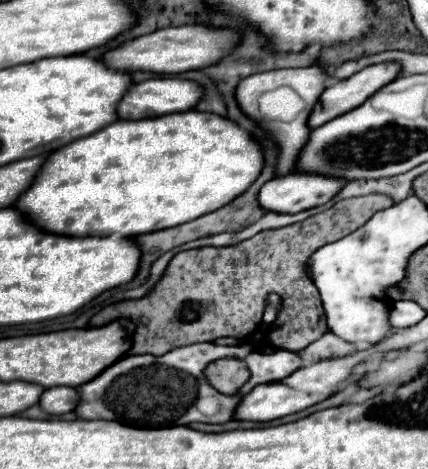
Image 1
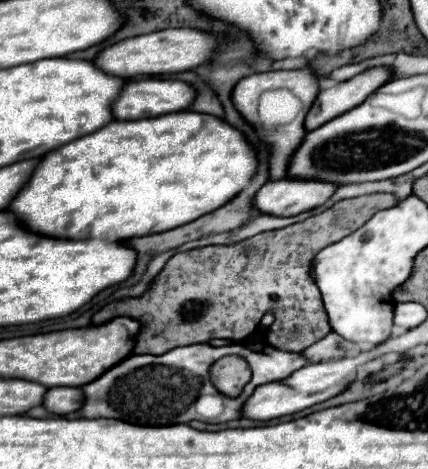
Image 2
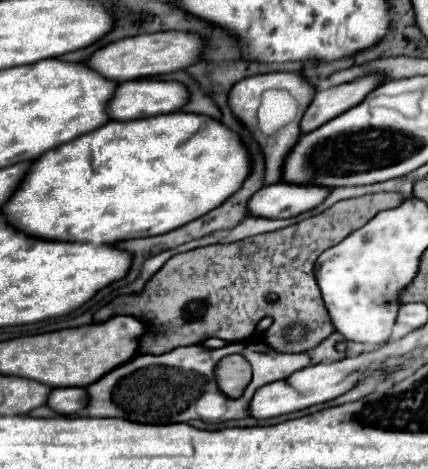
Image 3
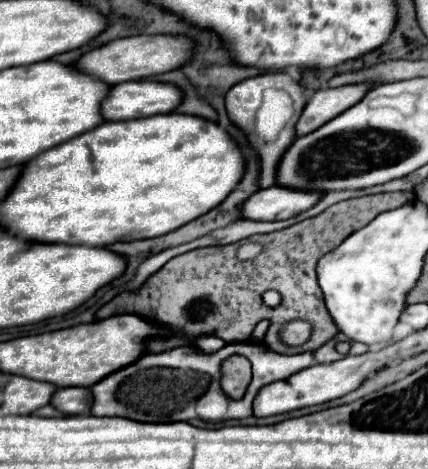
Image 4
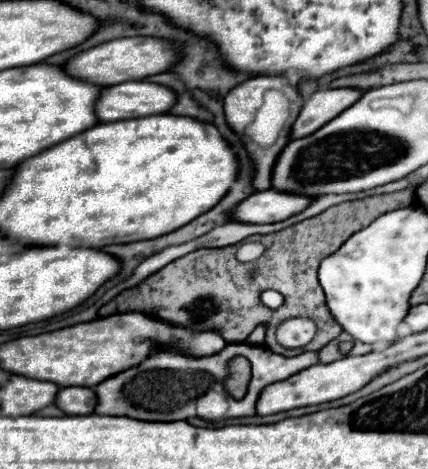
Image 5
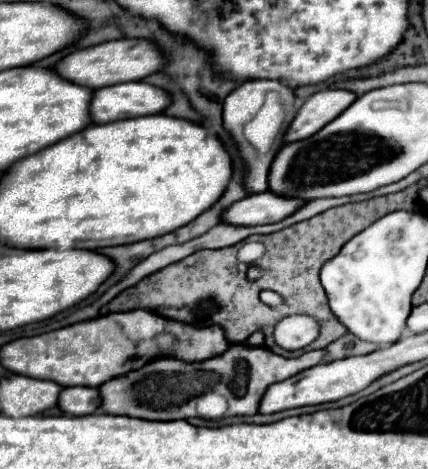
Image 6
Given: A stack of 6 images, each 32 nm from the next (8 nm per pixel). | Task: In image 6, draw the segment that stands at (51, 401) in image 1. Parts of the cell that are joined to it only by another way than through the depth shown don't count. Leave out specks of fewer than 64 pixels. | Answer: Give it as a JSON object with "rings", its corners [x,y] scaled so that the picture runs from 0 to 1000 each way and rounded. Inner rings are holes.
{"rings":[[[150,827],[136,857],[140,874],[168,887],[220,883],[238,866],[238,849],[229,827]]]}

